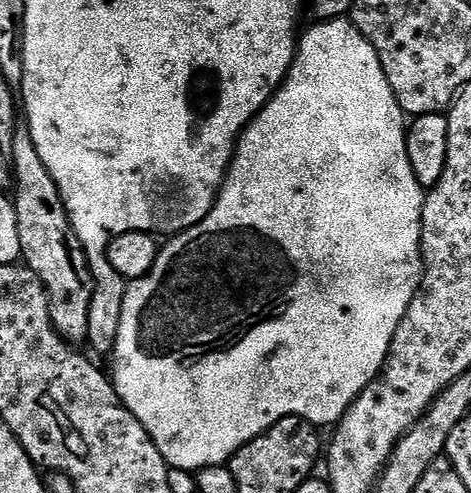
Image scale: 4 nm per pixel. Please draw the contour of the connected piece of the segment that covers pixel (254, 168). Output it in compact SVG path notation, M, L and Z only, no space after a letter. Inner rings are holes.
M342 19L340 21L323 21L313 23L309 30L300 34L297 43L297 54L293 56L293 66L289 68L289 74L285 77L285 82L281 88L274 93L272 99L263 106L255 115L255 119L242 133L237 140L237 149L233 152L233 162L229 164L229 174L225 176L225 182L221 185L221 192L217 195L217 202L211 207L211 211L195 227L184 229L183 232L170 236L169 241L160 246L157 254L157 262L151 272L145 277L141 277L132 282L126 288L123 303L123 315L119 319L118 335L115 339L115 347L111 354L113 360L113 373L111 369L111 380L113 386L117 388L117 394L121 396L121 401L143 423L143 427L151 435L155 447L163 455L163 459L170 467L175 469L188 469L196 471L206 469L212 465L224 465L234 457L238 451L251 439L263 435L279 419L284 417L301 417L315 426L328 427L336 426L341 420L341 416L349 410L351 403L359 394L366 389L383 367L387 359L387 351L391 347L391 339L403 319L407 315L407 307L411 299L417 294L417 289L421 285L421 274L423 272L423 262L421 259L421 212L425 206L426 190L421 188L421 184L415 179L415 171L411 171L411 159L407 155L407 114L399 107L395 95L391 91L391 83L387 83L387 75L383 71L383 63L379 63L379 55L375 47L363 36L358 29L353 26L352 20Z

